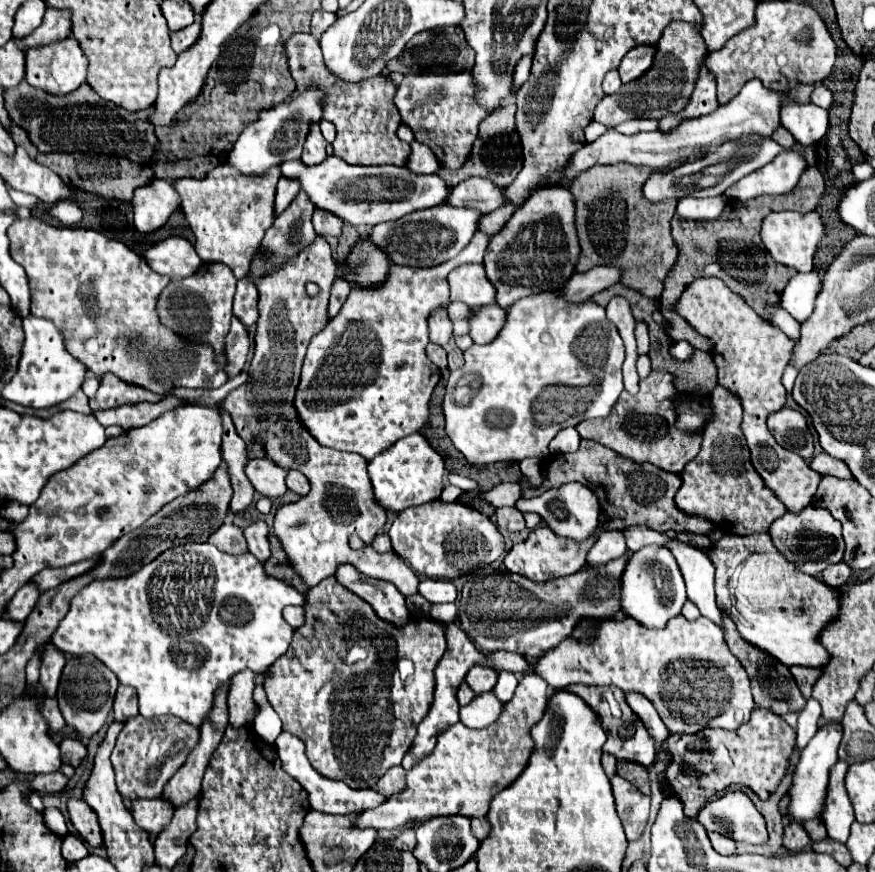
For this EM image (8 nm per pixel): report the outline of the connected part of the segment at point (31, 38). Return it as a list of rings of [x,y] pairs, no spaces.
[[[46,9],[44,21],[40,23],[40,27],[32,35],[28,35],[20,41],[20,49],[28,49],[34,45],[46,45],[46,43],[64,39],[68,35],[70,35],[70,13]]]

